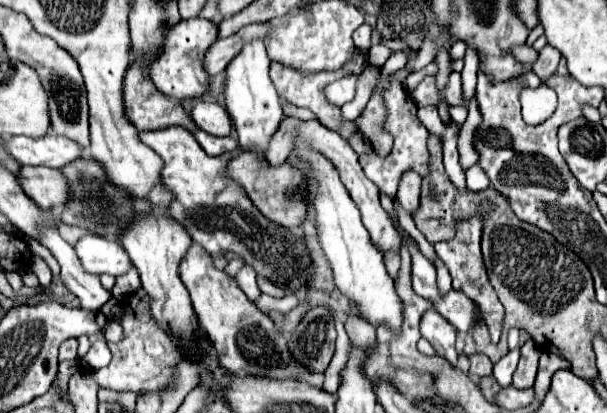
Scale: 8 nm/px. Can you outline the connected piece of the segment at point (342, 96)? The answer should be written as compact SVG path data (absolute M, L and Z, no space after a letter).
M350 74L350 76L342 78L342 80L336 80L336 82L328 84L328 86L322 90L324 96L326 96L326 102L332 104L332 106L336 106L336 108L344 106L346 102L352 102L354 96L356 96L358 78L360 78L358 74Z

